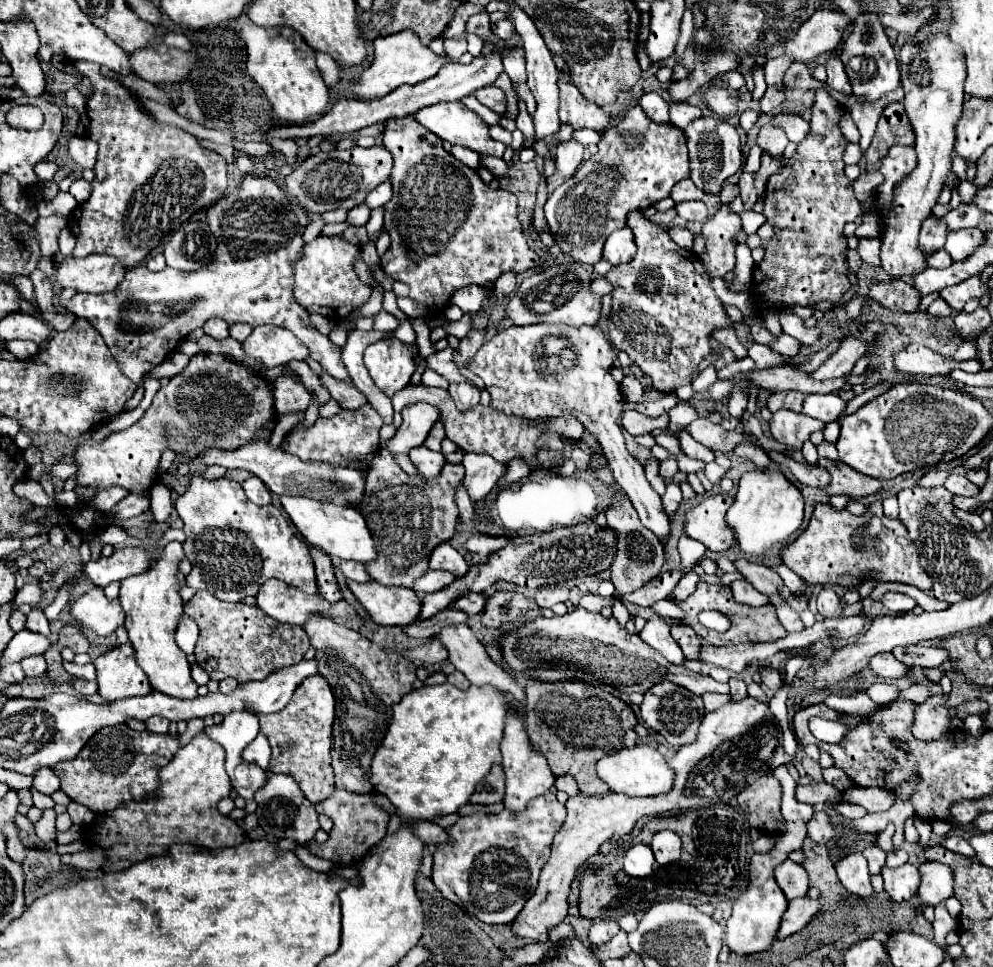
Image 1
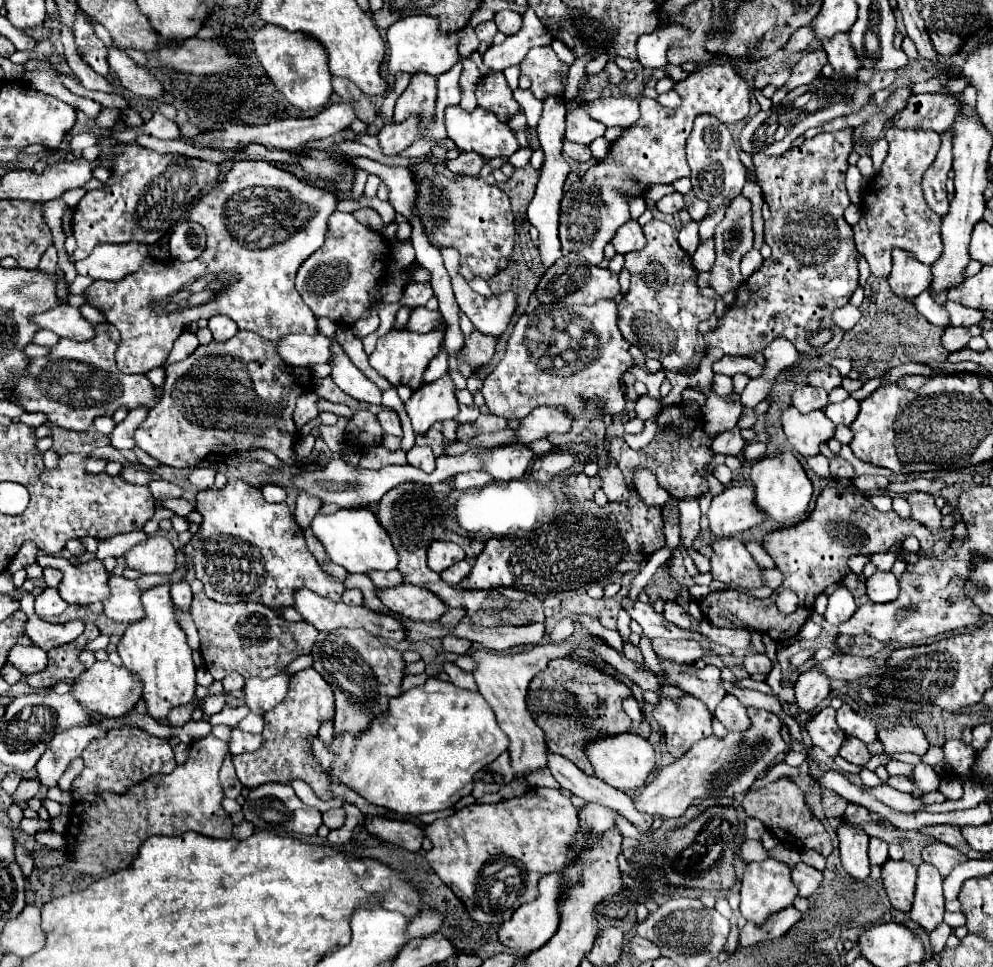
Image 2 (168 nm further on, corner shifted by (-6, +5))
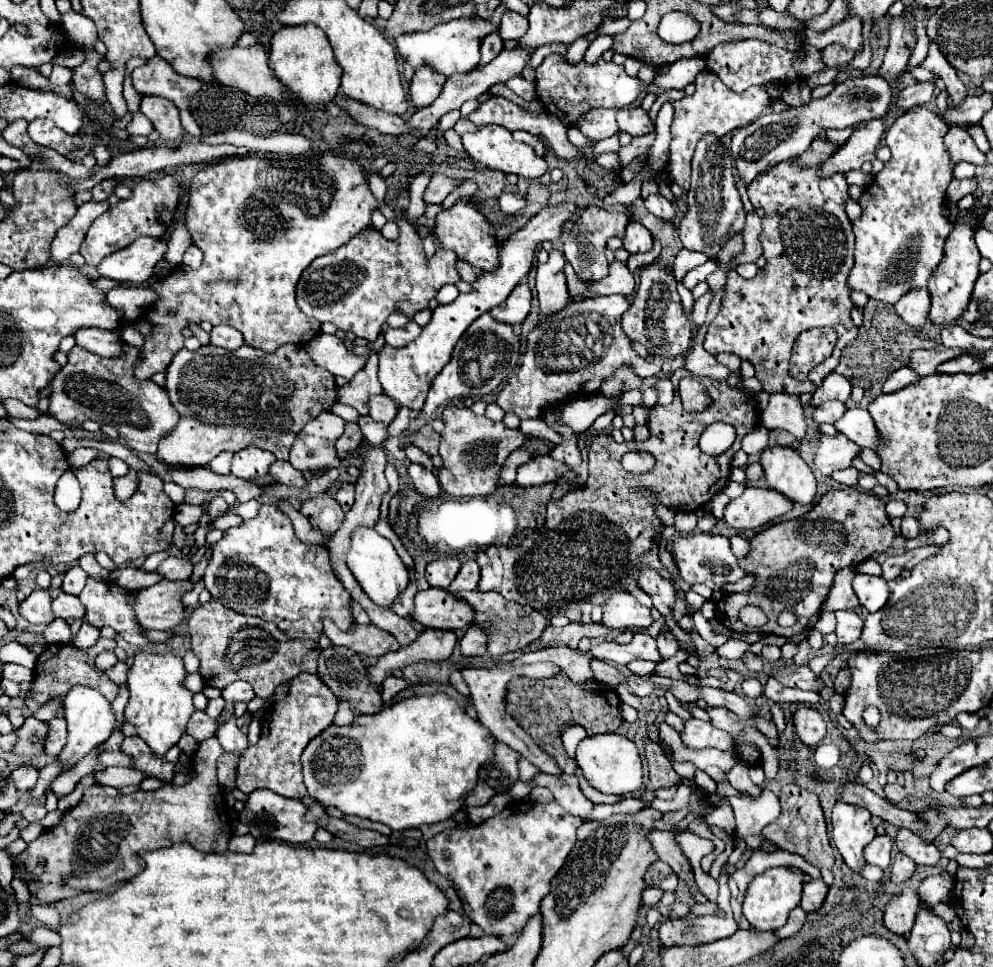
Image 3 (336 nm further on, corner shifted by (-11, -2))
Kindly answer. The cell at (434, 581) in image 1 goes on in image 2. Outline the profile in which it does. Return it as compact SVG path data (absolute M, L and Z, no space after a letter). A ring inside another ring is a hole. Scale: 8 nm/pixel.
M461 560L461 562L453 564L451 568L447 568L445 572L441 572L441 578L443 578L447 584L455 586L455 584L461 582L469 572L471 572L471 564L469 564L467 560Z

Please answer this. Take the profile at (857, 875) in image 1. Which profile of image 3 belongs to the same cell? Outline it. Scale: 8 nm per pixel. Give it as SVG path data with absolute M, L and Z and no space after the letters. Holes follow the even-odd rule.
M838 801L832 809L832 841L840 851L844 863L854 871L860 873L864 867L862 851L864 847L876 837L872 815L858 805L848 805Z

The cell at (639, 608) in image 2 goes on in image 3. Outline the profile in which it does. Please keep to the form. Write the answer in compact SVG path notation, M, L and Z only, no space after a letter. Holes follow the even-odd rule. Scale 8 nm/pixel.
M614 593L602 605L604 611L604 625L606 627L638 627L648 629L652 625L650 609L640 605L630 593Z

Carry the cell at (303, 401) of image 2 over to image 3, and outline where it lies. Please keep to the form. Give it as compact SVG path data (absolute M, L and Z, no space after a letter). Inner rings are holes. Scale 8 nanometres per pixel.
M320 413L316 419L308 421L290 451L290 463L294 469L306 471L320 467L340 467L342 459L338 459L334 443L342 431L344 421L334 413Z

